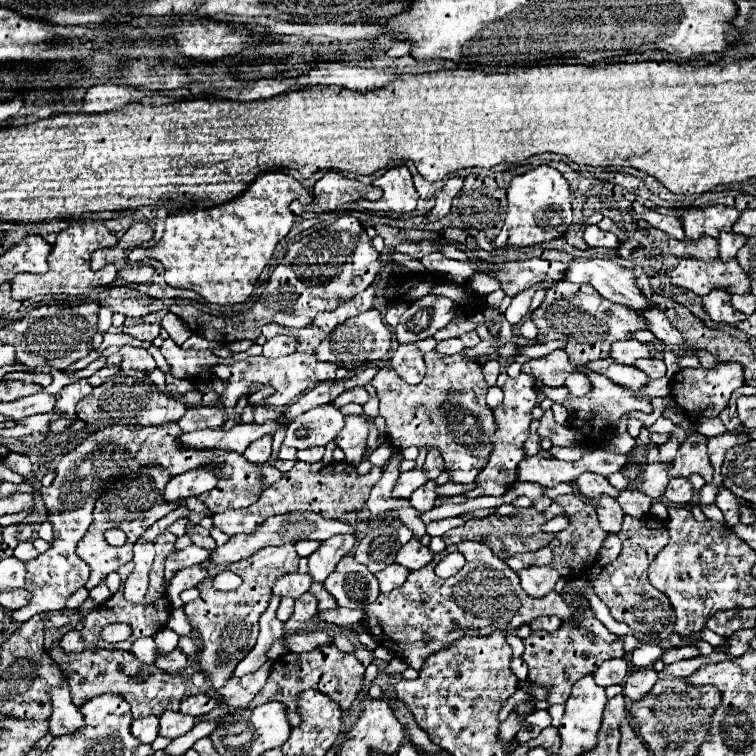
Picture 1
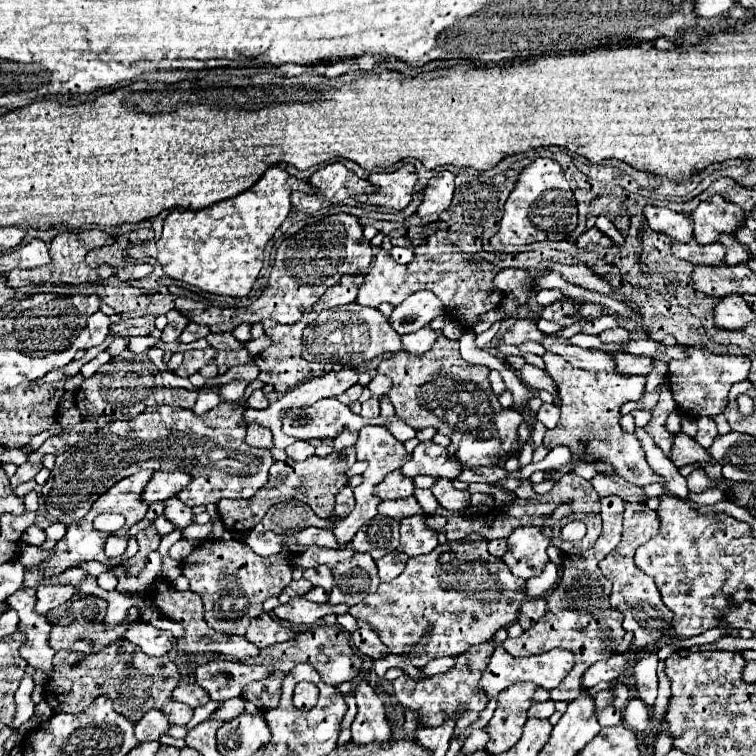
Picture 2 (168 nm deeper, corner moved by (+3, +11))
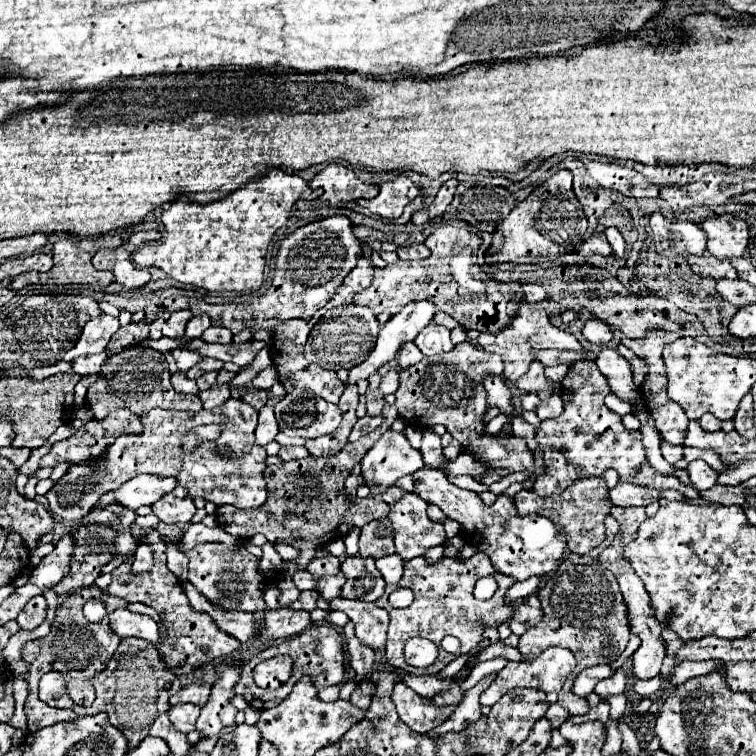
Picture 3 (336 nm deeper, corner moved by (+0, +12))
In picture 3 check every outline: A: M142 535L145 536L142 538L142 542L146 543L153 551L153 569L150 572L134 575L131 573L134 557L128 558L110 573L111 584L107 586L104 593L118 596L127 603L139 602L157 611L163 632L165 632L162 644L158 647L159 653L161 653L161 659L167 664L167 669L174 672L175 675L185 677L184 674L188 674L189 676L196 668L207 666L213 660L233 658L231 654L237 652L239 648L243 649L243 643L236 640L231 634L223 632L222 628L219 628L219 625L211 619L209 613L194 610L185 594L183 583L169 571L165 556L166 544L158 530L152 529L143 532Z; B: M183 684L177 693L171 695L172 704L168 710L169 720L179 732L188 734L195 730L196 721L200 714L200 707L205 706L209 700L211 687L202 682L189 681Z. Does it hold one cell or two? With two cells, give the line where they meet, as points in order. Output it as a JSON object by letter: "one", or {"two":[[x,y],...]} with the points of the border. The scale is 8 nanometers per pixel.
{"A":"one","B":{"two":[[172,705],[179,702],[190,702],[199,707]]}}

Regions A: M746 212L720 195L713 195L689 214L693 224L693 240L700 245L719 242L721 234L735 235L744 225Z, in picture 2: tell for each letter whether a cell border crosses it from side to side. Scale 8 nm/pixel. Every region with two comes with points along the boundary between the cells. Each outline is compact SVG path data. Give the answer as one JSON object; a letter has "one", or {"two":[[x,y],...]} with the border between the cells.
{"A":"one"}

